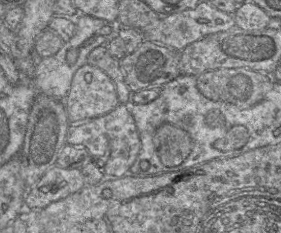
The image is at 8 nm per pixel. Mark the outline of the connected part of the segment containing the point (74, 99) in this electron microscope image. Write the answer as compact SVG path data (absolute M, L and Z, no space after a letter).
M88 63L74 74L65 98L70 123L103 116L119 104L111 78L100 68Z

